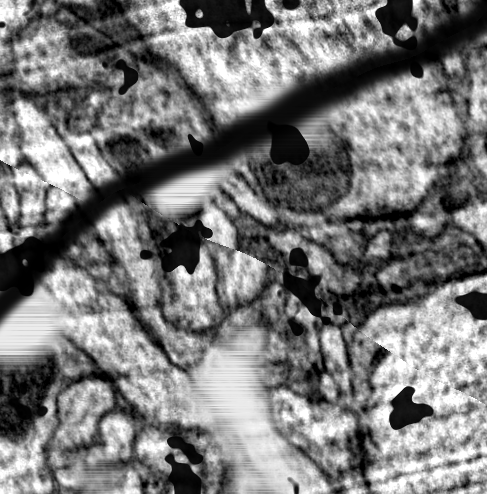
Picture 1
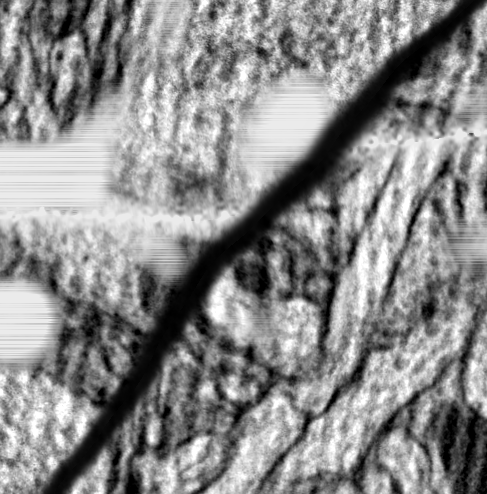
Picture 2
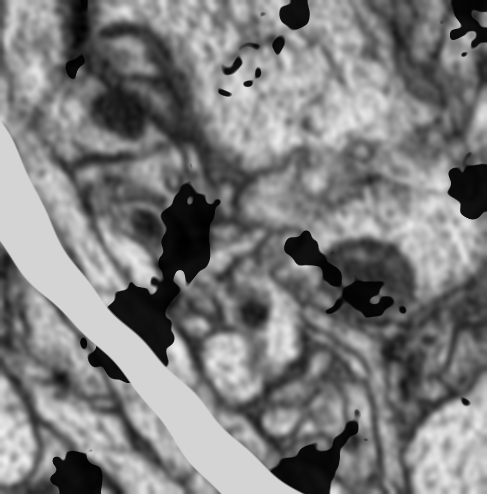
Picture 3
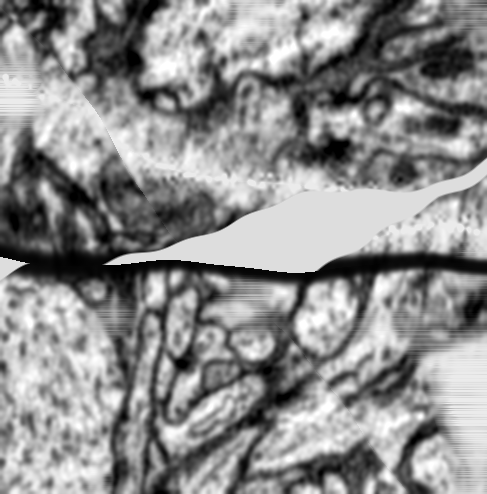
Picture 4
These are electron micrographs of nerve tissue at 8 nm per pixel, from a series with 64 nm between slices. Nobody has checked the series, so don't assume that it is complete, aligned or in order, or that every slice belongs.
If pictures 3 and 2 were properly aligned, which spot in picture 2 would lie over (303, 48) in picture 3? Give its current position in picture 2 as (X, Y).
(223, 57)

